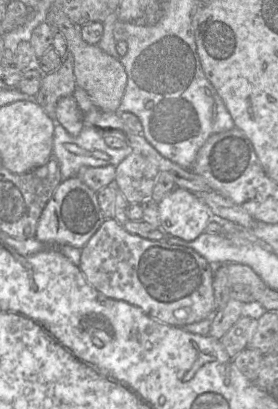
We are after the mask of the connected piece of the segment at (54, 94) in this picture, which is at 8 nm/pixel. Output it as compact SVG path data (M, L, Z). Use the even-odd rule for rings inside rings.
M68 53L56 71L43 75L39 92L34 96L34 100L54 119L59 99L72 95L76 86L74 59Z

